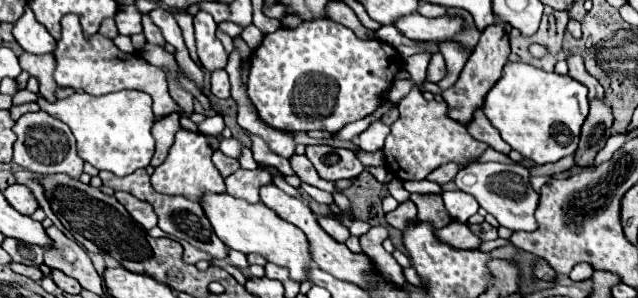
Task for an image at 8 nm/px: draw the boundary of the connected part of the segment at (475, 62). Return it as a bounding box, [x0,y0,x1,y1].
[425,18,511,124]

